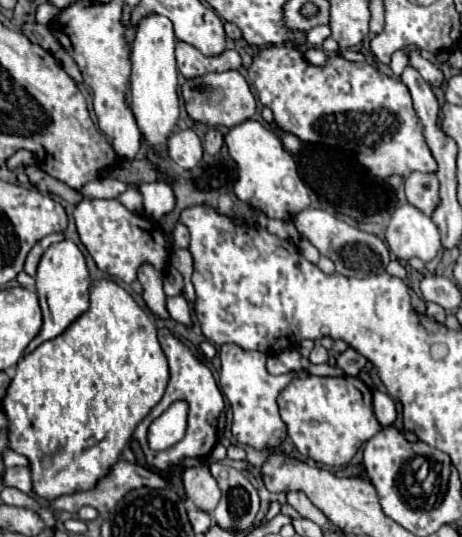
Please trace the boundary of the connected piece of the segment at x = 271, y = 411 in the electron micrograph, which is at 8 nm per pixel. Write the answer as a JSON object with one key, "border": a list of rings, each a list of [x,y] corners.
{"border":[[[225,344],[219,352],[221,358],[221,392],[229,400],[233,410],[233,436],[241,444],[249,444],[257,450],[279,448],[287,436],[287,426],[277,414],[277,396],[293,380],[305,378],[307,372],[289,372],[273,376],[267,372],[267,356],[263,352],[245,352],[239,346]]]}

